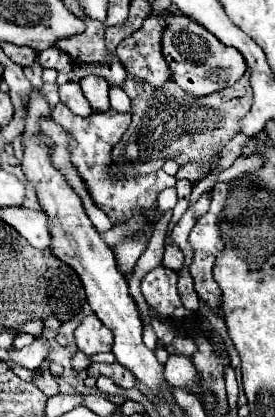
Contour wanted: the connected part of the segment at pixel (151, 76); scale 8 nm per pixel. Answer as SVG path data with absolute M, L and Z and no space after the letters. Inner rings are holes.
M147 16L147 28L139 28L133 36L125 38L117 46L117 56L123 62L125 70L135 74L141 82L147 82L155 88L161 88L169 78L169 66L161 54L161 36L165 28L163 16Z

